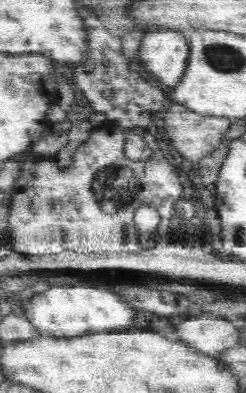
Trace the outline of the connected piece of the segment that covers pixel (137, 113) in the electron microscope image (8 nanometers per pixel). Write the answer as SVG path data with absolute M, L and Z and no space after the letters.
M98 24L98 28L90 29L91 51L90 60L83 65L72 66L73 83L88 99L96 113L104 114L108 120L114 120L110 126L117 126L126 139L125 150L128 158L146 159L150 153L142 140L142 130L148 132L148 126L158 120L158 114L164 106L164 92L131 92L132 90L144 90L144 86L138 86L138 82L154 82L141 66L135 65L133 60L123 53L121 37L113 35L107 28Z

